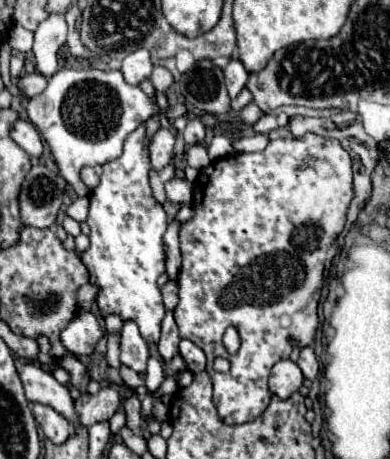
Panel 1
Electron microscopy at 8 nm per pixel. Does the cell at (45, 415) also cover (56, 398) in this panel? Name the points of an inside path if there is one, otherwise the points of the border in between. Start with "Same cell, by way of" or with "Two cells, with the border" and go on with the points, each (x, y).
Two cells, with the border (31, 404), (38, 402), (51, 406), (51, 408), (54, 408), (59, 414), (67, 418), (73, 427)

